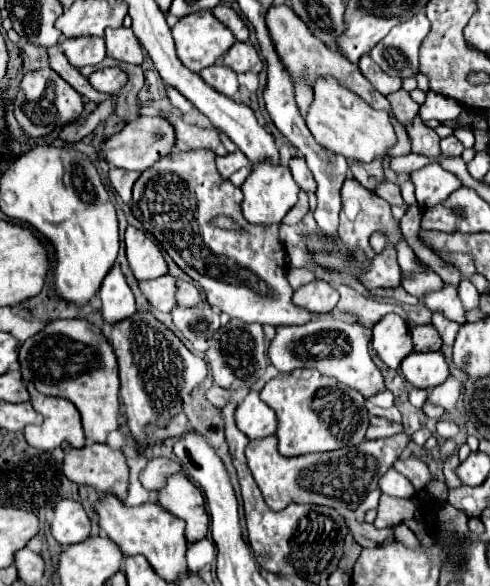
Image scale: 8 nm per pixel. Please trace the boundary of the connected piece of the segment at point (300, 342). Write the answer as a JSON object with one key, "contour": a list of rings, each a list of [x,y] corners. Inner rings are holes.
{"contour":[[[336,318],[314,320],[302,326],[278,326],[276,338],[268,348],[268,356],[280,372],[292,372],[296,368],[316,368],[324,376],[336,378],[338,382],[360,390],[360,394],[368,398],[386,390],[382,374],[370,358],[370,338],[372,330],[368,330],[366,326],[348,324]]]}

